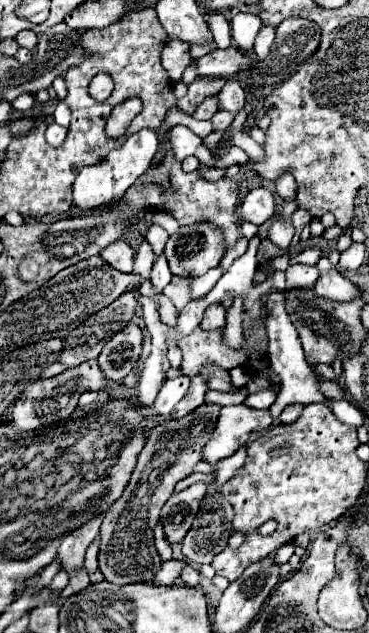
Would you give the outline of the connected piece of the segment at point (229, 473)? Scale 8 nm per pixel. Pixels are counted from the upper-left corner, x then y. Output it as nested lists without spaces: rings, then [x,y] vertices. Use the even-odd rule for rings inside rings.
[[[241,446],[239,448],[239,452],[235,452],[233,456],[229,456],[229,458],[225,458],[225,460],[219,460],[217,464],[215,464],[215,468],[213,468],[213,476],[215,476],[215,486],[223,486],[223,484],[227,484],[235,474],[237,474],[237,470],[241,470],[243,468],[243,464],[245,464],[245,446]]]

